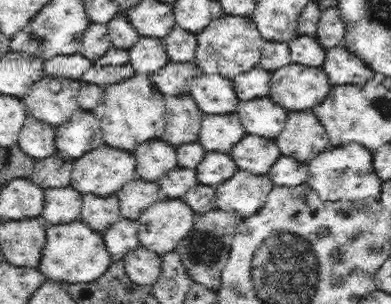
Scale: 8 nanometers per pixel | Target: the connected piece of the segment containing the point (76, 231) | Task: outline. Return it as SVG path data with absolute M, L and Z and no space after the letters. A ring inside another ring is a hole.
M72 222L72 224L56 224L48 230L48 242L40 260L40 270L46 278L52 281L64 283L92 282L94 278L100 278L108 266L110 266L110 254L104 246L102 234L92 230L84 222Z

